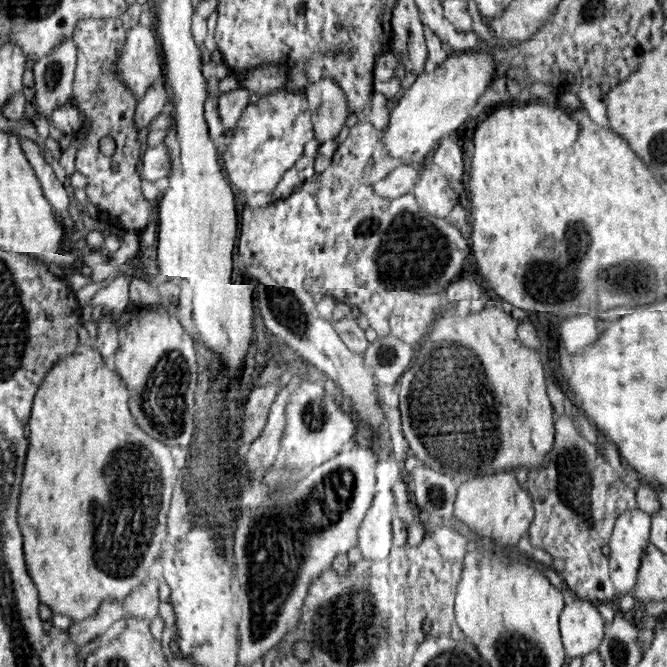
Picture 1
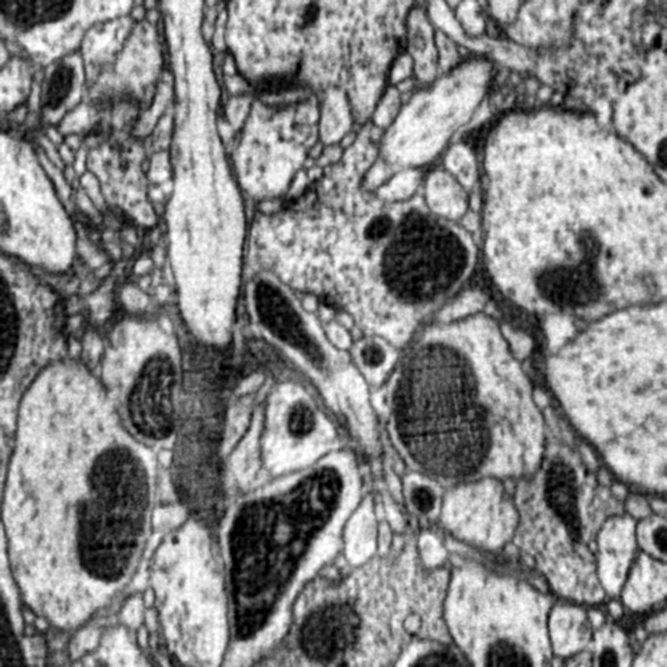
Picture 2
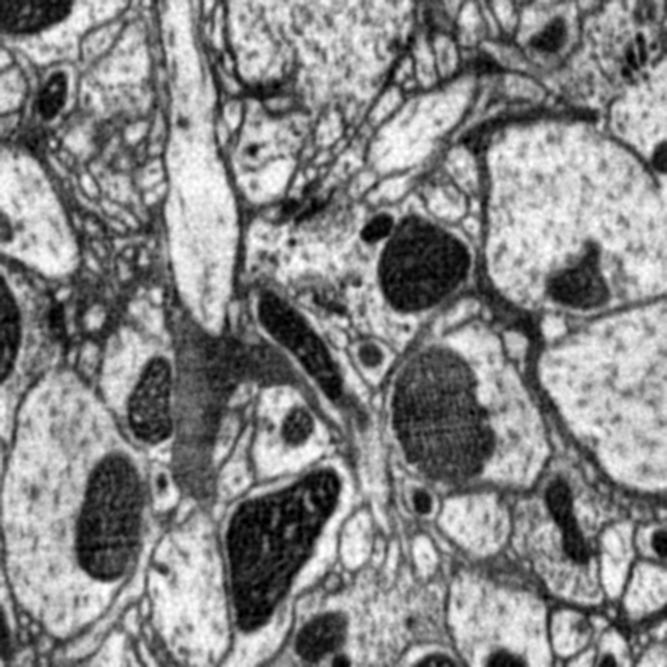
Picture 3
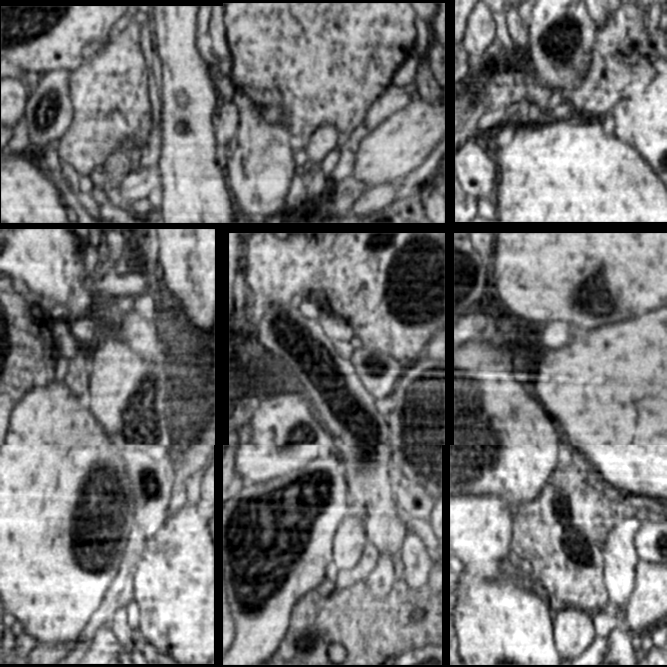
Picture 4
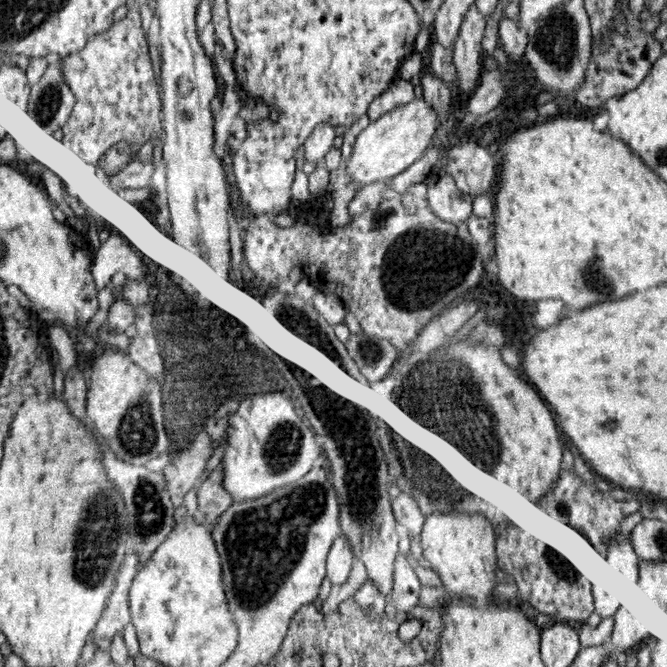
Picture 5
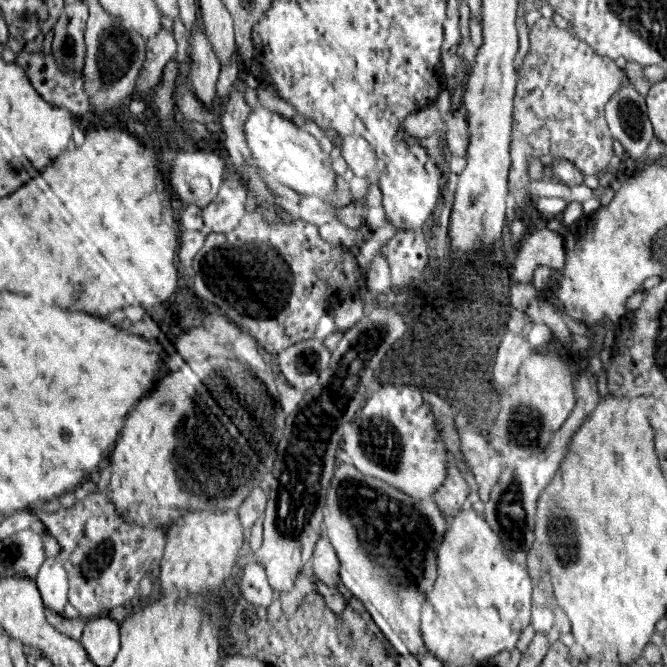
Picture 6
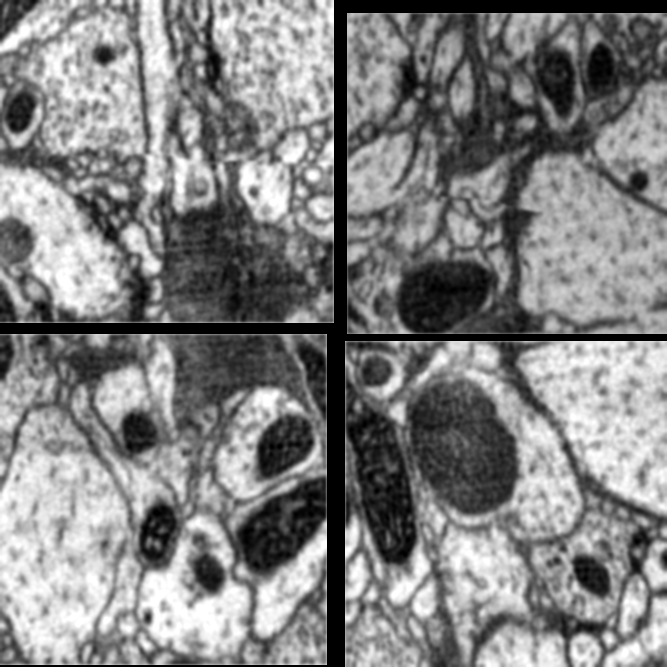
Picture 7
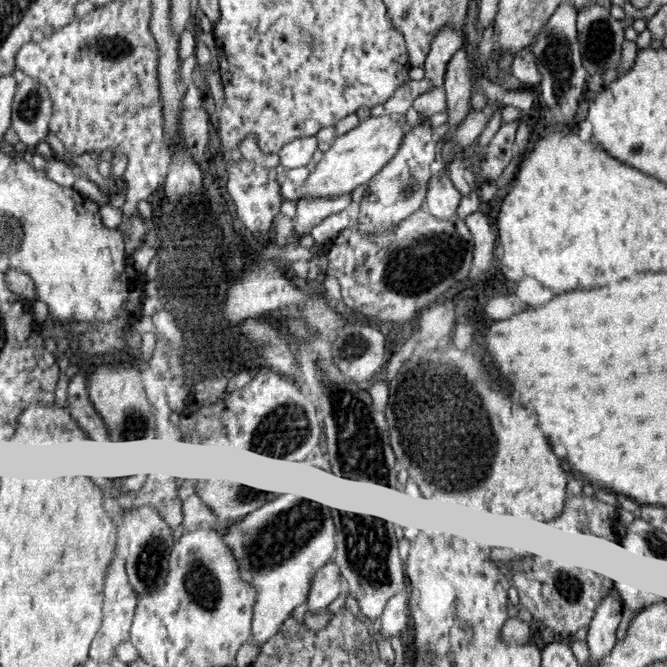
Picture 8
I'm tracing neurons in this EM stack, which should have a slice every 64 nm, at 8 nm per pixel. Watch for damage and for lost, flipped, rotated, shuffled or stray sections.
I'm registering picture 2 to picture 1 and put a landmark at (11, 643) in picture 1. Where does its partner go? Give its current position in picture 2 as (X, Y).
(0, 642)

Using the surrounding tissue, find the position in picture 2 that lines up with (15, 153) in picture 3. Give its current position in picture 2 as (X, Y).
(15, 153)

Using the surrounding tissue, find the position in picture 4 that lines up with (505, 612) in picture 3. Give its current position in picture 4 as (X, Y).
(510, 610)

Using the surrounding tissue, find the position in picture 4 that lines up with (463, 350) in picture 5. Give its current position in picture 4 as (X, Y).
(467, 367)

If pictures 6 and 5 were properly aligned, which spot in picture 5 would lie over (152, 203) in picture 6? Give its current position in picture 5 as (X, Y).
(521, 195)

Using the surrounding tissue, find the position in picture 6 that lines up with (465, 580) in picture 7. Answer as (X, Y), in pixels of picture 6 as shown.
(223, 573)

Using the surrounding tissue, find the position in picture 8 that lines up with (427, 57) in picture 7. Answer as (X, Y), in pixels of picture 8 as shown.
(425, 41)

